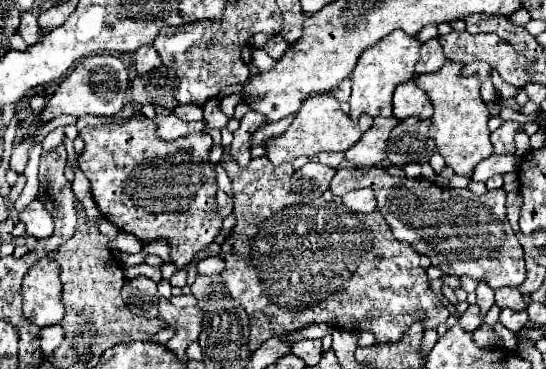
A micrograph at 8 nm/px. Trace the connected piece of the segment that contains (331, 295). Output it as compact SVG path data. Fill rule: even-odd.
M226 157L224 159L224 169L232 181L232 189L234 189L234 215L236 217L250 217L248 225L246 221L238 227L232 229L232 233L226 237L226 241L222 243L222 249L218 253L218 257L224 261L224 271L220 273L220 281L222 285L226 287L228 295L238 301L246 313L248 313L248 319L250 319L250 341L248 341L248 349L250 351L256 351L266 339L278 335L278 333L288 333L288 331L294 331L298 327L304 327L308 323L328 323L330 327L334 329L342 329L342 331L370 331L376 335L376 341L378 343L388 343L388 341L396 341L396 337L400 337L404 331L408 331L410 323L422 323L424 327L438 327L442 323L446 323L450 311L446 307L442 307L442 303L436 299L436 295L430 291L428 287L428 277L426 277L426 271L422 269L420 265L420 255L410 247L410 245L404 245L400 241L394 239L388 223L384 221L382 213L376 209L372 213L356 213L352 209L348 209L346 205L338 205L338 203L328 203L324 201L322 197L320 199L304 199L300 195L296 195L292 189L290 189L290 177L294 173L292 165L290 163L282 163L280 167L272 165L268 161L268 157L256 157L248 163L248 167L238 167L234 161L228 161L226 163ZM246 231L250 231L250 243L248 245L242 245L240 239L246 239L246 237L240 237L240 235L246 235Z

